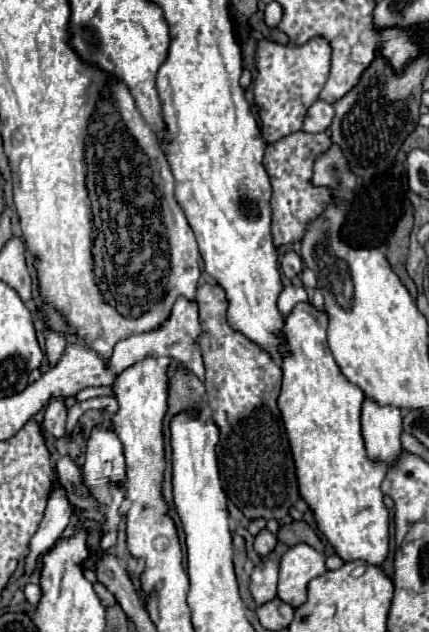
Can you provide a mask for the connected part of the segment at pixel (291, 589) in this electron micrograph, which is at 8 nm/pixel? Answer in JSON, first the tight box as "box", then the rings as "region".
{"box":[278,543,326,607],"region":[[[306,543],[292,545],[280,559],[278,597],[292,607],[300,607],[306,601],[306,587],[310,579],[324,573],[326,565],[322,553]]]}

